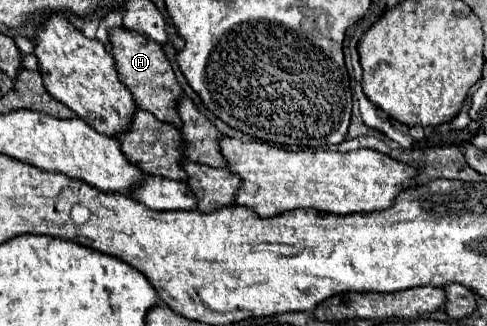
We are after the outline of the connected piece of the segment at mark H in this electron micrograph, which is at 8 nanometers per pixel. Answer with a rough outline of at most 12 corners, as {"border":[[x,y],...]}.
{"border":[[110,28],[118,78],[136,106],[180,126],[182,88],[162,46]]}

